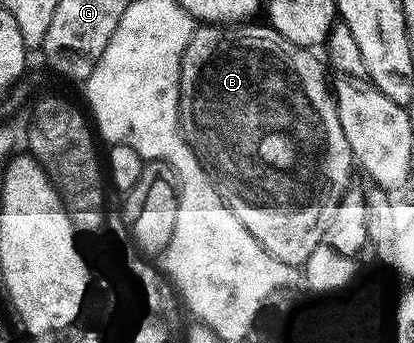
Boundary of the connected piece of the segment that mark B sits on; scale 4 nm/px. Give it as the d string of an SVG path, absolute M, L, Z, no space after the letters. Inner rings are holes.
M241 22L239 24L206 24L201 23L199 27L195 29L190 38L190 42L186 46L186 50L182 54L182 62L180 63L180 132L184 135L184 141L190 146L190 150L194 150L194 154L198 158L198 162L206 170L208 175L208 180L216 189L218 194L226 202L226 206L230 206L230 210L234 214L234 218L238 218L238 222L242 222L242 226L246 226L246 230L250 230L250 234L254 234L254 238L258 238L260 245L264 247L270 254L274 254L274 258L278 258L278 262L286 262L293 266L303 266L307 259L310 258L310 254L313 253L314 248L322 240L326 228L330 225L331 218L334 214L335 208L338 206L341 198L344 196L345 192L350 188L350 182L348 178L354 171L354 161L352 157L352 152L349 142L346 142L346 137L342 132L342 125L338 120L338 110L336 109L336 98L333 95L333 89L330 87L330 78L324 73L326 71L325 65L322 63L320 65L320 60L315 55L315 51L309 50L307 48L300 48L294 42L290 42L286 38L282 38L278 34L278 30L274 30L267 23L261 22L261 24L256 24L257 22Z

